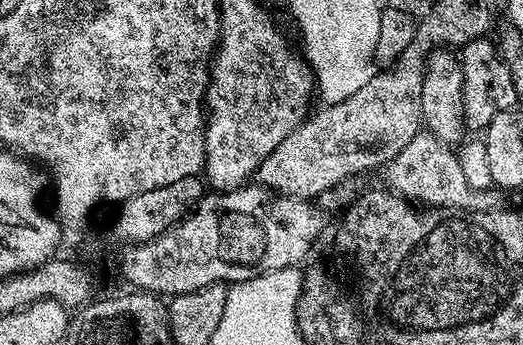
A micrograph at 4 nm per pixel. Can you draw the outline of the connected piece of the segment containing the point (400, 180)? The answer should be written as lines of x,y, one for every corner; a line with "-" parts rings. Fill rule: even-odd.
419,133
392,157
392,161
384,168
386,174
385,186
393,194
409,199
411,203
425,205
430,209
460,209
456,207
470,207
471,212
488,211
495,206
499,192
474,191
462,163
453,155
451,148
441,143
436,136
429,133

